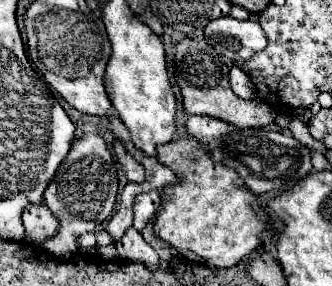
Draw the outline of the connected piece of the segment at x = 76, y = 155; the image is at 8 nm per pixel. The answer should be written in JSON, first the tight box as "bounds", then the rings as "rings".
{"bounds":[43,134,117,260],"rings":[[[85,134],[73,140],[69,154],[59,164],[51,184],[43,192],[43,202],[51,214],[59,220],[59,232],[43,240],[43,248],[61,260],[77,254],[75,236],[85,232],[95,232],[95,226],[105,222],[115,206],[117,196],[117,168],[113,164],[107,144],[97,134]]]}

